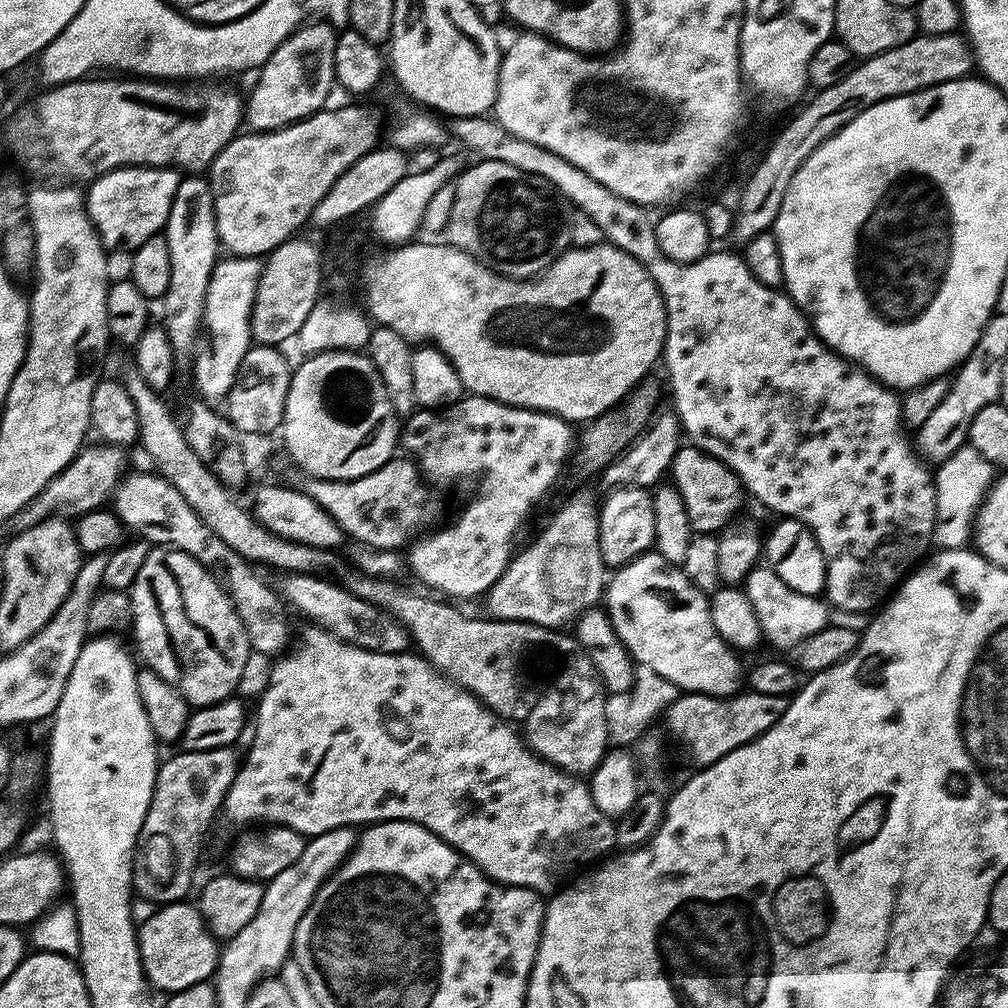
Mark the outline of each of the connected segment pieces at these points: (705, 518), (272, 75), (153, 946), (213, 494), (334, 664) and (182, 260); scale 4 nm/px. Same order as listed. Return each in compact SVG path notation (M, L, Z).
M681 446L678 449L676 457L672 459L670 480L682 498L686 518L690 518L690 526L696 534L716 534L727 529L740 503L746 500L744 486L739 478L718 458L695 446Z
M308 22L291 32L270 54L270 58L259 69L260 81L252 88L252 93L246 96L244 120L253 132L273 132L288 124L296 124L300 120L313 116L325 107L324 104L336 84L336 67L334 66L334 50L336 49L337 29L327 22Z
M188 902L157 907L152 917L139 925L140 960L149 985L163 994L181 992L207 981L216 971L218 941L204 924L199 911Z
M135 368L128 369L125 376L122 376L122 383L134 401L135 413L138 416L139 445L143 446L149 458L156 463L155 471L165 480L174 481L182 498L186 498L186 502L190 502L190 506L199 511L200 517L210 526L210 530L214 530L214 534L218 534L218 538L222 538L222 542L230 545L242 559L256 566L272 564L278 558L282 565L289 565L289 569L294 572L308 571L311 575L319 577L327 573L325 571L330 562L323 549L307 547L305 544L275 536L249 513L247 516L238 505L232 504L233 493L217 476L206 473L203 463L189 460L192 451L190 442L186 442L184 437L181 421L178 418L176 420L168 409L165 397L155 392Z
M304 627L308 628L301 630L300 645L296 652L285 651L268 672L268 685L260 696L260 705L257 706L254 717L257 730L254 744L246 751L242 763L237 767L234 782L224 799L223 815L228 815L234 823L252 826L255 820L265 820L271 826L292 828L305 838L311 838L335 828L367 826L386 820L408 820L411 824L421 824L426 830L445 840L471 864L477 864L497 884L529 888L531 892L541 894L555 893L569 879L567 876L571 872L578 871L584 863L588 863L588 866L595 865L616 848L613 817L602 814L602 810L594 806L591 787L581 777L555 768L553 764L536 755L509 721L492 712L477 696L470 695L466 689L459 688L453 680L437 672L423 656L402 652L371 652L339 640L324 628Z
M188 174L181 179L162 235L170 246L170 283L160 302L164 318L162 326L170 338L171 348L177 357L182 358L195 349L203 325L209 278L222 252L216 229L212 186L203 175Z

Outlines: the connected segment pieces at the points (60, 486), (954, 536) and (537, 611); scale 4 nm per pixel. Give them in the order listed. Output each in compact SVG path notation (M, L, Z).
M97 444L98 446L87 445L82 448L79 455L75 457L43 488L26 507L10 521L13 531L24 531L40 524L41 521L61 515L62 511L76 512L81 516L85 512L93 512L103 507L102 502L113 497L120 484L126 469L125 452L119 445Z
M970 446L959 448L935 469L936 481L936 528L933 541L941 549L963 548L969 543L976 519L976 510L994 483L994 465L986 462L978 450Z
M580 488L568 504L564 504L552 516L552 521L540 532L540 537L529 548L521 547L506 566L502 578L482 597L483 615L490 620L530 622L543 628L563 629L571 625L589 608L601 603L606 587L606 565L600 549L600 517L595 500L586 489Z

